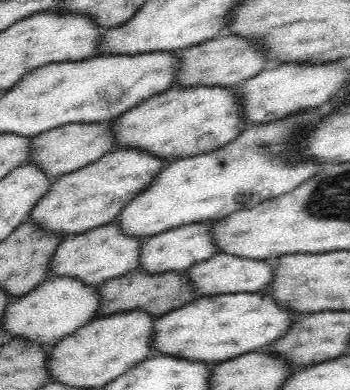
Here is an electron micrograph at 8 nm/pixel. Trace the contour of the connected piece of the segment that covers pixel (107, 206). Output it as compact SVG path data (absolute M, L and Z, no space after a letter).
M117 147L95 162L55 179L49 193L37 202L29 219L53 232L81 234L117 219L121 210L146 192L171 158L135 147Z

